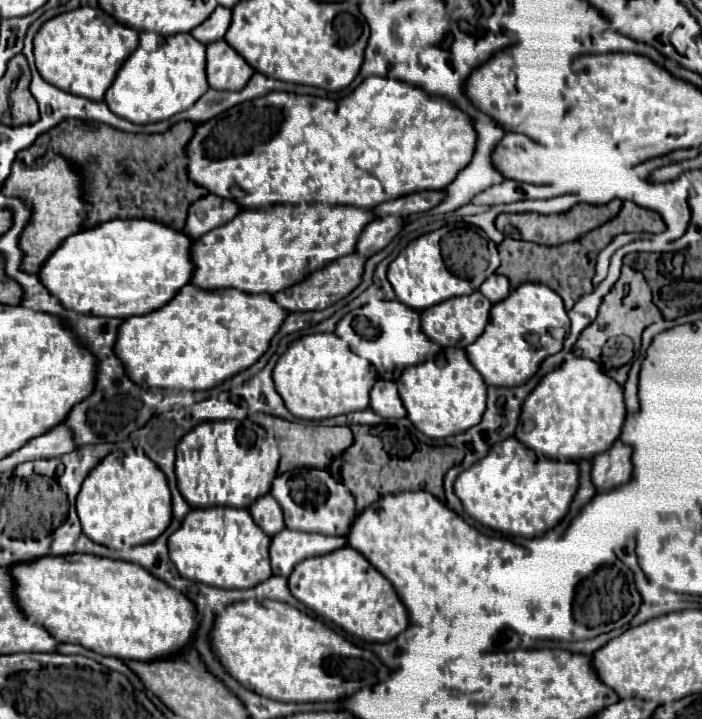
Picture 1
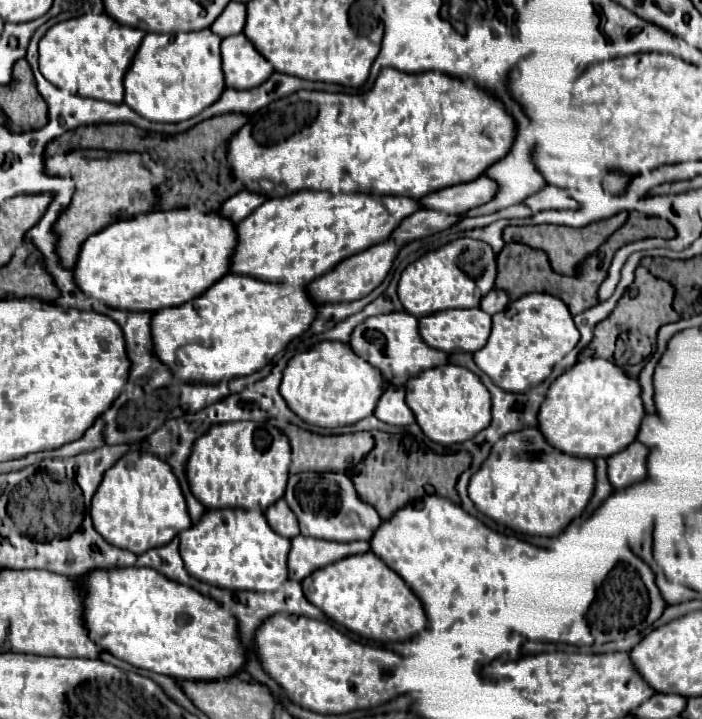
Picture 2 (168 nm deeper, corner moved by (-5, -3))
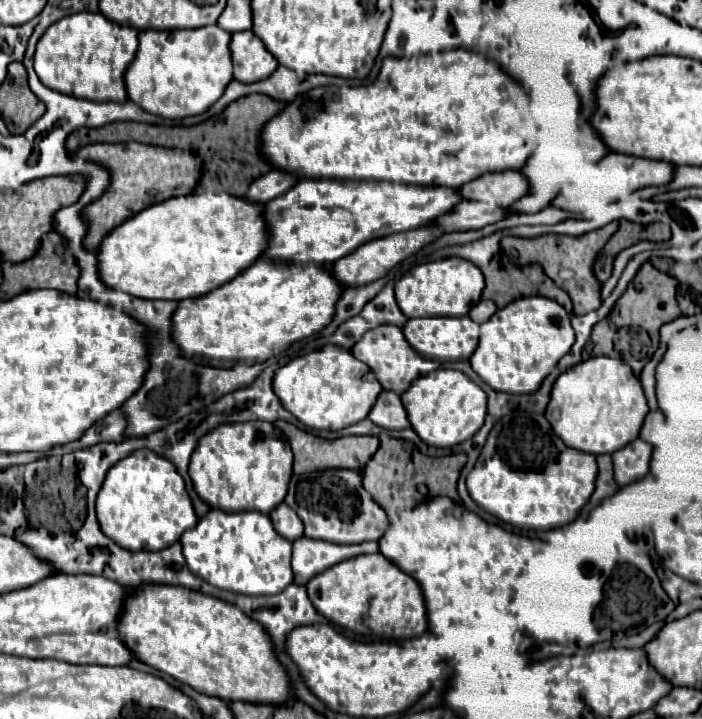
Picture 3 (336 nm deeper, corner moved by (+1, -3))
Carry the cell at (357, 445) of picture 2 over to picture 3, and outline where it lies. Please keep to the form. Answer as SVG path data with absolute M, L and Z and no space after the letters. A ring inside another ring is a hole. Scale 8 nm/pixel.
M293 425L285 427L285 435L287 435L291 449L293 449L293 455L295 455L295 465L293 465L295 473L311 473L317 469L355 469L355 471L361 471L365 467L365 463L379 449L379 439L371 437L371 435L341 437L335 441L327 441L327 439L315 437L303 429L297 429Z

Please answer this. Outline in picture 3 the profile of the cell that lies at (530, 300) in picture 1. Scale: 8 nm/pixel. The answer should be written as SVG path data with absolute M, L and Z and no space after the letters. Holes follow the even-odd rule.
M523 297L509 303L503 309L497 309L495 315L481 325L479 347L471 355L473 371L495 391L503 393L535 393L543 379L553 371L563 355L569 353L575 341L575 333L571 327L571 315L555 301L547 297Z

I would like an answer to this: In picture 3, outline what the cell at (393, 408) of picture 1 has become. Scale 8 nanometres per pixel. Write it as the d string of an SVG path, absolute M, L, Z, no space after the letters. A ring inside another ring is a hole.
M383 391L379 395L377 403L373 405L373 409L367 417L381 429L389 429L389 431L403 431L403 429L411 427L405 407L401 403L401 397L391 391Z

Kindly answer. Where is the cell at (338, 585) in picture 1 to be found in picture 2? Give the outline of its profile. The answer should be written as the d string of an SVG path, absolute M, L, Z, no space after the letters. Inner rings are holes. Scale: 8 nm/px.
M371 551L335 561L335 565L327 565L327 569L317 569L307 581L301 581L301 585L305 597L329 619L371 641L407 641L423 631L427 623L421 601L405 581Z

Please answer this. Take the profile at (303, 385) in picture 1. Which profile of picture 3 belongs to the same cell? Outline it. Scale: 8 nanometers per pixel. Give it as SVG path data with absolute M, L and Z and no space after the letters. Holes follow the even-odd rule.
M325 345L323 349L297 357L279 367L273 377L273 391L281 405L303 425L313 429L339 431L345 425L353 425L365 419L383 389L373 371L355 359L351 351L337 345Z

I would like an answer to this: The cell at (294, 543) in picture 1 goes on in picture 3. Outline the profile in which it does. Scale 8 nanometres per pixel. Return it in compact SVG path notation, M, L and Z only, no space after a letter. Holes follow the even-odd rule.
M301 537L297 541L293 541L293 575L295 575L295 583L297 585L307 585L307 581L311 577L315 577L317 573L323 573L325 569L351 559L355 555L361 553L377 553L379 551L379 543L369 541L369 543L361 543L361 545L337 545L337 543L329 543L329 541L321 541L321 539L309 539L309 537Z

